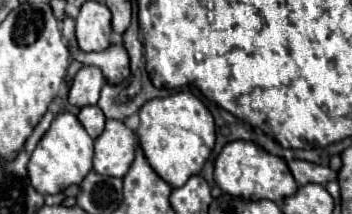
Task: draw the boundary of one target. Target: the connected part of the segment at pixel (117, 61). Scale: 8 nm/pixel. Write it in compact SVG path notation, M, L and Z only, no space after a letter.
M67 18L61 24L61 30L63 30L63 38L65 38L67 46L69 46L69 52L71 52L71 56L75 60L79 60L81 64L99 66L109 84L121 84L123 80L129 78L129 74L131 74L129 54L127 54L123 42L113 44L103 52L83 52L79 48L79 44L77 44L77 38L75 38L75 20Z

